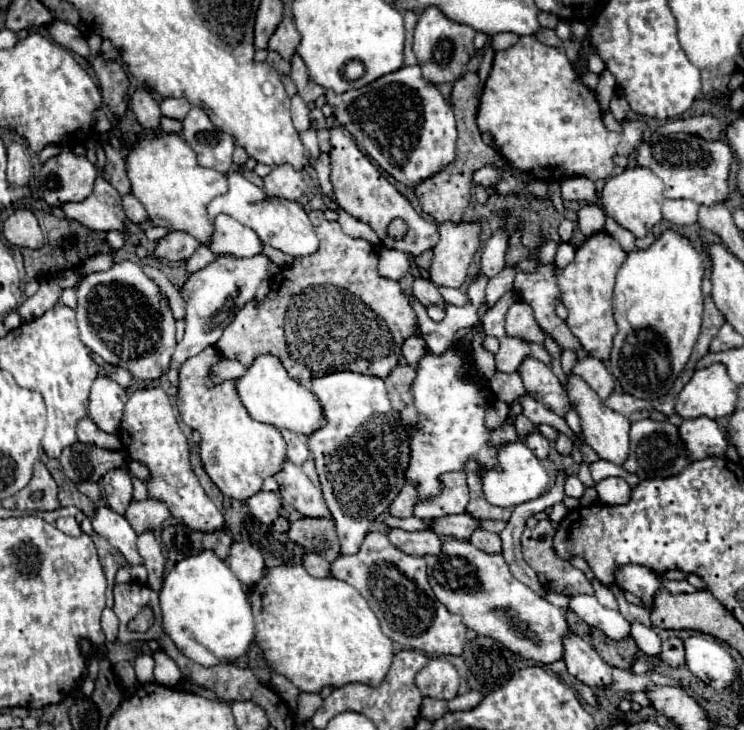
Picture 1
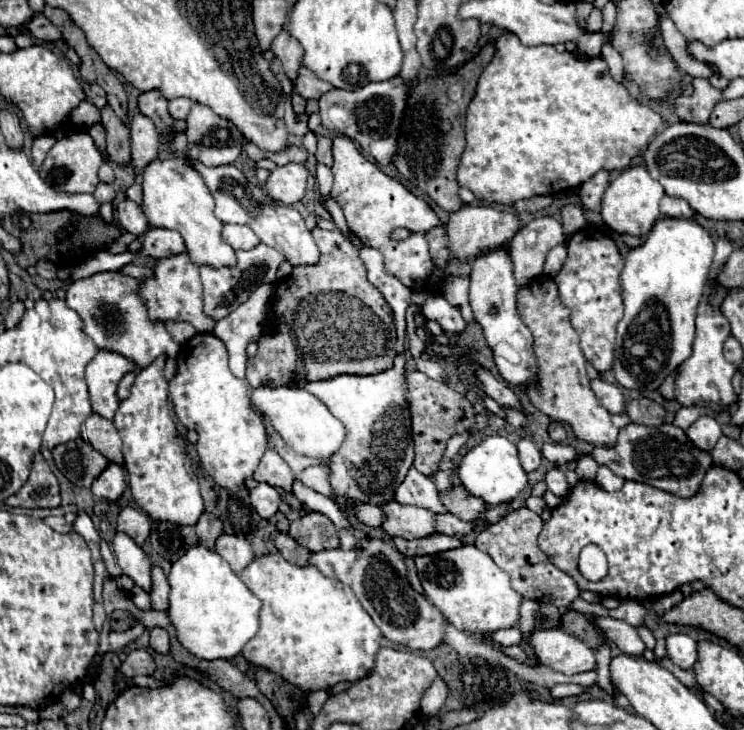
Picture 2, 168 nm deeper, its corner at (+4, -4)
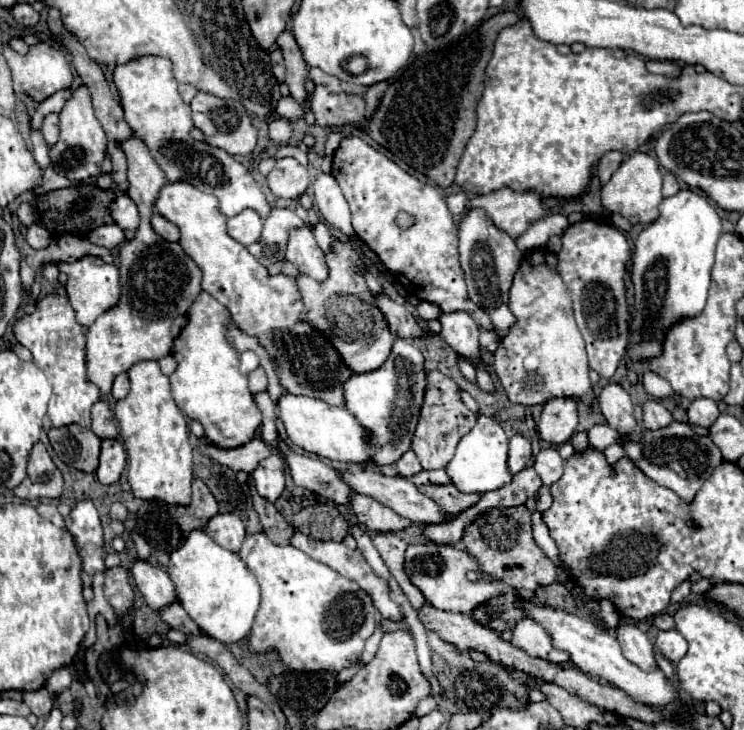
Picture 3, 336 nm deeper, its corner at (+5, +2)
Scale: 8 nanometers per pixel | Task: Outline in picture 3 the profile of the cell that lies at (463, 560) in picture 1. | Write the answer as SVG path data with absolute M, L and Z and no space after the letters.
M418 543L418 545L408 545L404 553L404 571L410 577L412 585L416 585L426 601L434 605L436 609L446 609L454 613L470 613L476 605L482 601L488 601L492 595L502 593L504 585L498 579L490 579L488 583L472 583L466 581L466 573L470 569L480 569L478 561L470 557L466 551L450 547L450 545L436 545L436 543Z

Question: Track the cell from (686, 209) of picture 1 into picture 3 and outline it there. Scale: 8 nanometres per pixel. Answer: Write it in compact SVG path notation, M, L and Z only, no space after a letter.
M664 173L664 189L662 189L662 195L664 197L670 197L674 193L678 193L680 185L678 185L678 179L674 177L674 173Z

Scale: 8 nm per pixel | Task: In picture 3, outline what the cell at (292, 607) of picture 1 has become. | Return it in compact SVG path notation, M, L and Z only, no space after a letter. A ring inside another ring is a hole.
M266 533L246 535L238 555L254 571L254 575L258 577L258 583L262 587L262 601L260 601L260 609L254 617L254 627L252 627L252 635L250 635L252 651L276 649L282 657L282 661L296 671L326 669L326 671L338 673L360 659L366 639L374 633L378 611L376 611L370 595L366 591L362 591L356 581L342 577L328 565L314 561L310 555L302 553L300 549L296 549L292 545L272 543L266 537ZM330 633L350 633L350 635L346 635L348 639L334 639L334 637L330 637Z

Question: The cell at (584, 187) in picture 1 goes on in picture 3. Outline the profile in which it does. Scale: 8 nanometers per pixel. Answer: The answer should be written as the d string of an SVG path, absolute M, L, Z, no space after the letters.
M608 151L608 153L600 159L598 169L596 169L600 181L606 183L606 181L612 177L612 173L620 167L622 161L624 161L624 153L620 153L620 151Z

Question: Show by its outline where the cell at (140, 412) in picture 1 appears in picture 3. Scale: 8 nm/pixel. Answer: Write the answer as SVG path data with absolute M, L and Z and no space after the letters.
M158 361L142 363L150 365L138 363L128 369L130 393L122 401L116 401L114 407L120 439L128 455L128 481L138 499L162 499L172 505L188 505L190 483L194 479L188 423L172 399L168 377L160 371Z

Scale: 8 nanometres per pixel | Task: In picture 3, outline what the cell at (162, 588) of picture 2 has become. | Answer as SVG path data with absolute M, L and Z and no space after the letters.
M174 603L174 605L168 605L166 609L160 611L162 619L172 627L172 629L180 629L180 631L186 631L188 635L204 635L202 629L192 621L192 617L184 611L184 607L180 603Z

